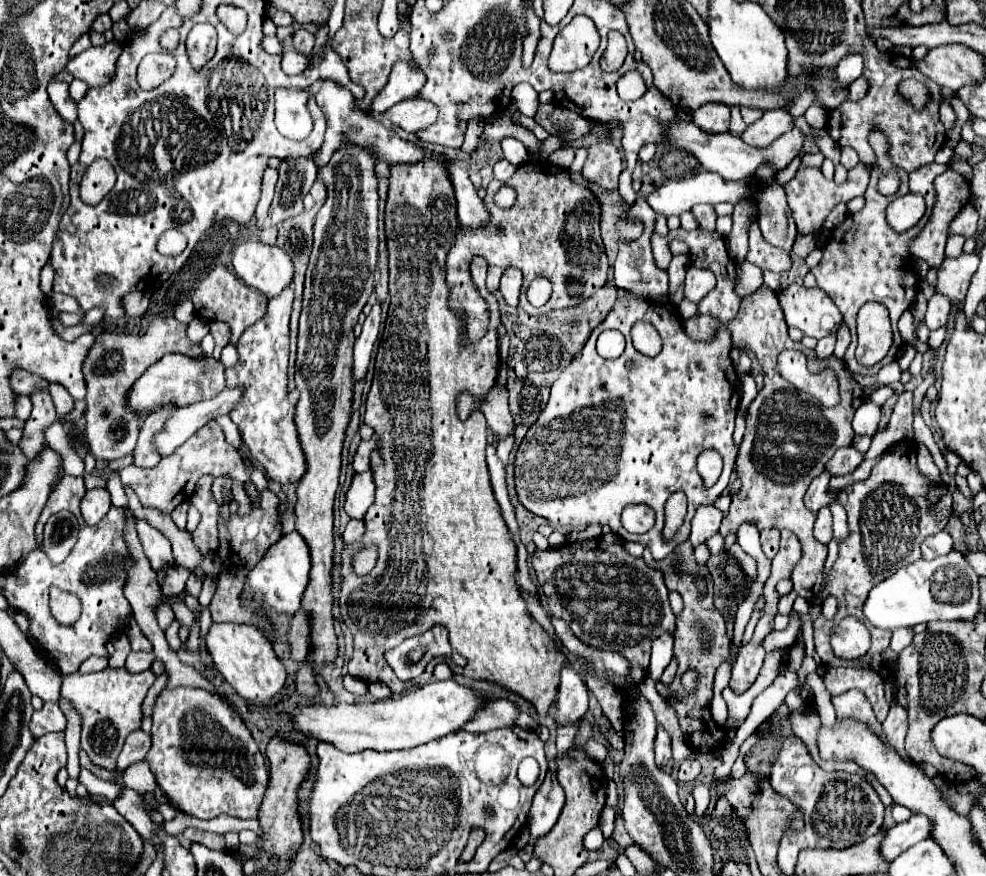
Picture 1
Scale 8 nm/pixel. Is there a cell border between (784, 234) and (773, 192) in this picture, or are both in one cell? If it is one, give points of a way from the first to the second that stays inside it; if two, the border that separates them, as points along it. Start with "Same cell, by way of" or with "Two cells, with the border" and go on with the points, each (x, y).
Same cell, by way of (779, 213)

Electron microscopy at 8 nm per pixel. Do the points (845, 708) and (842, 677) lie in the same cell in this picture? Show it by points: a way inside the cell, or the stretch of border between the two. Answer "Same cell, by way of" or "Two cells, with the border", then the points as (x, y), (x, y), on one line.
Two cells, with the border (831, 697), (839, 696), (853, 689), (862, 691), (870, 701), (878, 722), (881, 723)

